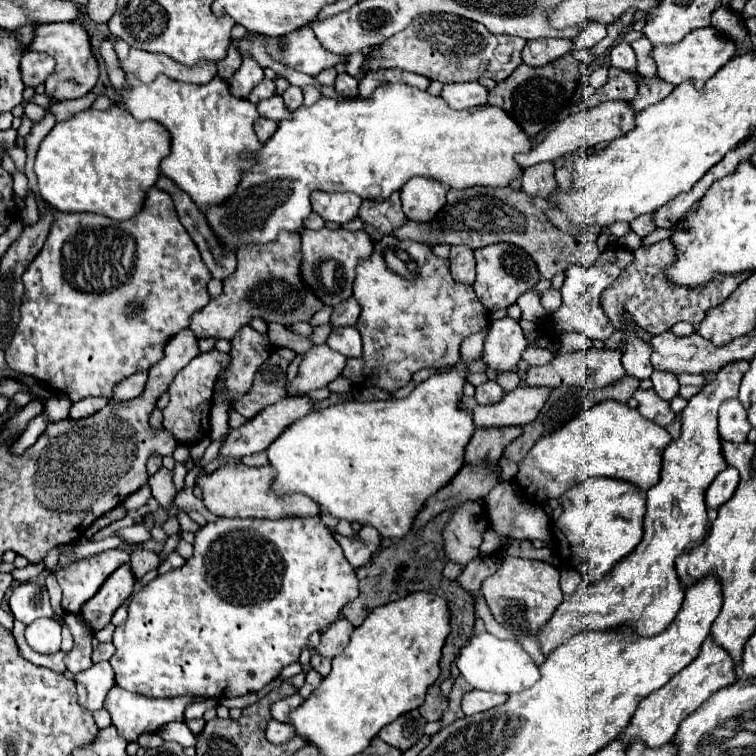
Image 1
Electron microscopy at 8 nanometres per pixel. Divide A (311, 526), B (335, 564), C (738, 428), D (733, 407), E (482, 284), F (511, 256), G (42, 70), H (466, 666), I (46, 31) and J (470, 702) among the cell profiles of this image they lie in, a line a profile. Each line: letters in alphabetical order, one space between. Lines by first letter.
A B
C D
E F
G
H
I
J

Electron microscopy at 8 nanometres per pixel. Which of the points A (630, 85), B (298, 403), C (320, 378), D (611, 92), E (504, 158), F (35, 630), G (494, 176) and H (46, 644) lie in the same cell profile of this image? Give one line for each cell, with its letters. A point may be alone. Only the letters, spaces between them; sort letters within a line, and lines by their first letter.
A D
B
C
E G
F H

